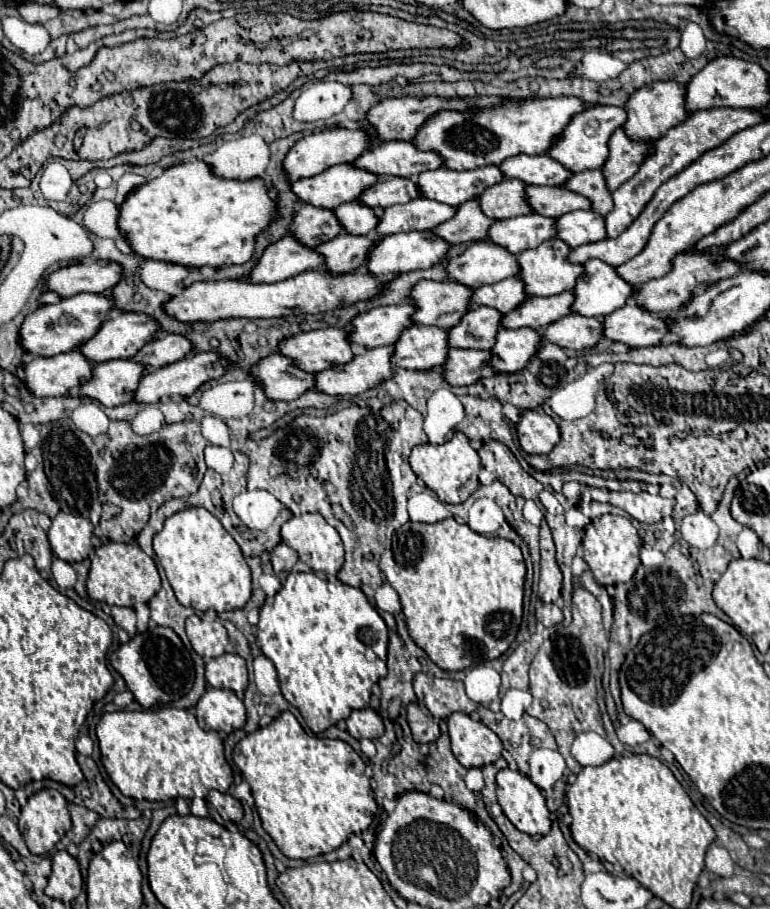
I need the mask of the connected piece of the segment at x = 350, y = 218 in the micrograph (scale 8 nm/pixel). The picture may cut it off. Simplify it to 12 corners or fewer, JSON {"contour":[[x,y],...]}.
{"contour":[[359,201],[333,209],[349,235],[369,235],[377,225],[373,209]]}

